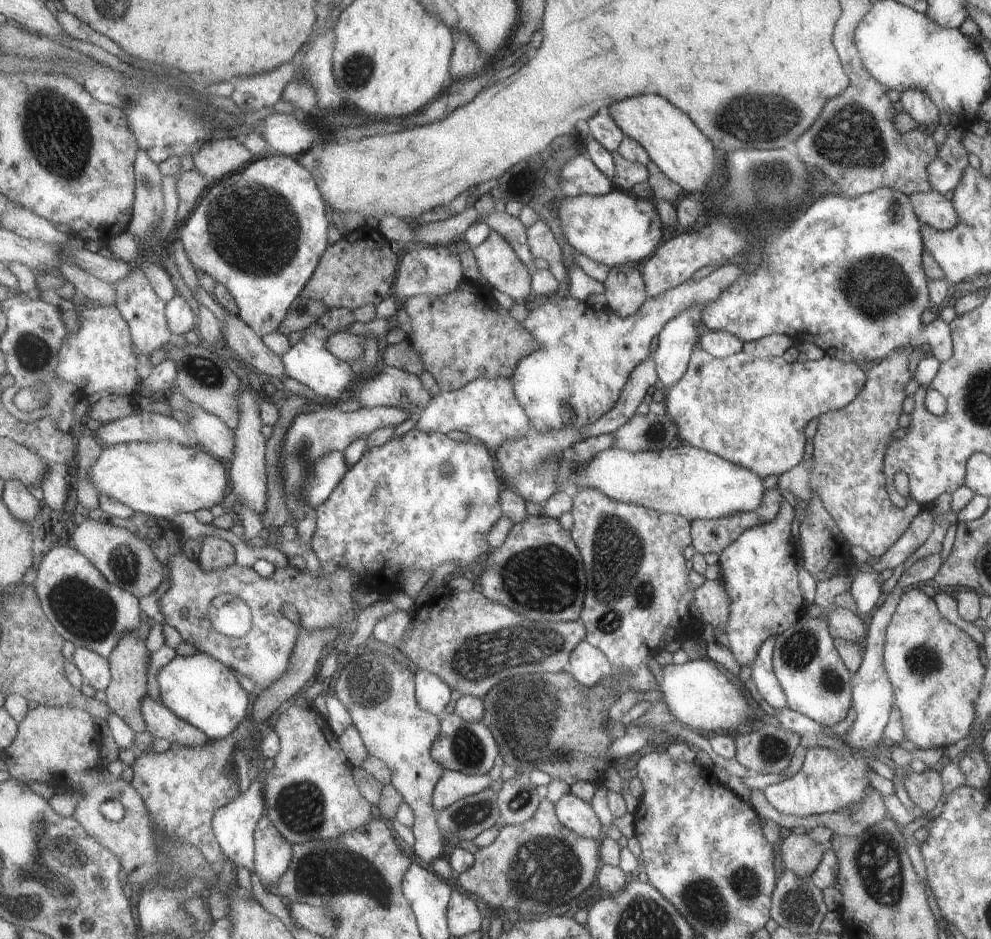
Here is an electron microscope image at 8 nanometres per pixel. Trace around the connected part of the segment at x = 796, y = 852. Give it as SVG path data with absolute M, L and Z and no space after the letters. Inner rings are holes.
M791 832L781 842L781 860L785 870L791 870L799 874L801 878L809 878L815 868L823 860L825 848L817 844L813 838L809 838L807 832Z

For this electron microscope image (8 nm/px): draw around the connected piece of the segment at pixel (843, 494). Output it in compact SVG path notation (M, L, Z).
M907 346L903 352L889 352L881 362L877 362L873 368L867 370L867 380L863 390L857 394L849 406L843 410L827 412L821 418L817 418L817 432L813 436L813 458L811 458L811 492L817 494L823 502L823 508L835 518L843 538L845 548L861 548L867 550L873 560L881 558L909 528L915 516L923 510L919 502L907 502L905 508L897 508L889 498L887 492L887 476L885 476L885 456L887 448L891 444L891 438L897 430L897 418L901 412L901 402L907 398L903 392L903 386L911 380L907 358L911 354L911 346Z

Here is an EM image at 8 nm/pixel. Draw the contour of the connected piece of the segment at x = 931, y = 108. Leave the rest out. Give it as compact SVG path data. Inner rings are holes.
M903 90L899 96L903 112L913 116L913 120L919 124L919 128L929 128L939 124L937 112L939 108L933 104L933 100L923 90Z

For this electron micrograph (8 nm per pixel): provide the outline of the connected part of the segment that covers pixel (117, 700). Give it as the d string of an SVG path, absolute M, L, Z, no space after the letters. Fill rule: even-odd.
M123 634L119 646L109 656L111 670L113 670L113 682L111 682L109 690L105 692L107 694L107 704L115 710L115 714L119 714L123 720L127 720L127 724L131 724L131 728L137 734L149 730L147 720L145 720L145 714L143 714L143 700L147 698L149 658L151 658L151 652L147 648L147 642L141 640L135 634Z

